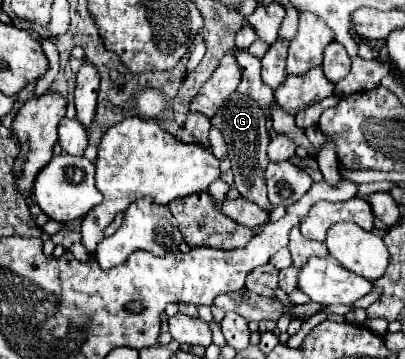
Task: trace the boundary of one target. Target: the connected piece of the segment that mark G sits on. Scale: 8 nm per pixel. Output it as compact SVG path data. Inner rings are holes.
M229 99L225 105L221 105L221 111L217 109L217 113L211 119L213 127L217 127L227 143L227 151L231 157L231 165L233 165L233 175L235 175L235 187L237 191L257 203L263 209L271 209L271 203L267 199L267 189L265 189L265 167L269 163L267 159L267 143L271 141L267 127L265 127L265 111L249 99Z

